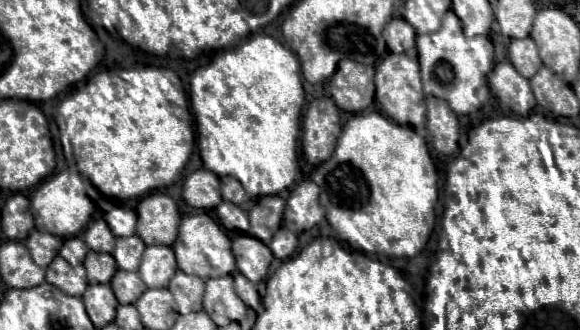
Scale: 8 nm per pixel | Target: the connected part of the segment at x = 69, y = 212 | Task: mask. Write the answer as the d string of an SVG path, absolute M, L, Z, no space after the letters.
M64 170L64 172L56 172L56 174L48 176L36 188L36 192L30 200L30 212L34 216L34 224L38 230L54 234L54 236L70 238L70 236L76 236L88 224L88 220L94 212L94 204L86 196L84 182L82 182L80 174Z

